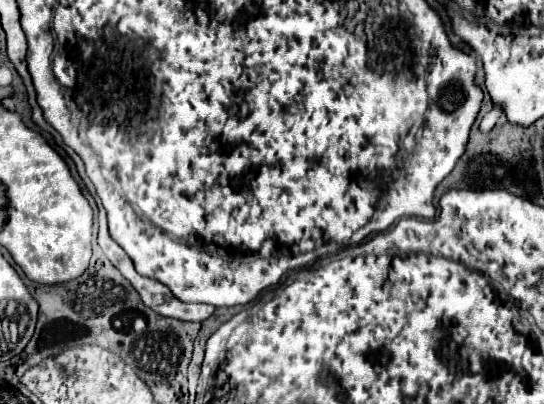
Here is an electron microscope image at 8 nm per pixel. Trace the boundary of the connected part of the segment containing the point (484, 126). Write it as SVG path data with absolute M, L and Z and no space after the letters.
M492 106L492 110L490 110L488 114L484 114L484 118L482 118L482 122L480 122L480 130L482 130L482 132L492 130L492 126L498 122L498 118L500 118L502 114L504 114L504 110Z

